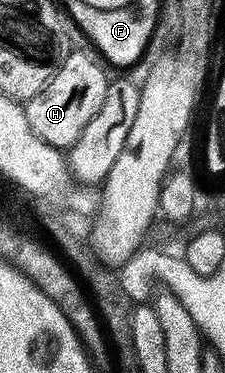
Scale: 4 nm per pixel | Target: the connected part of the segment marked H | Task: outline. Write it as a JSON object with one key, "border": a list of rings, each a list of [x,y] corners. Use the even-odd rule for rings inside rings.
{"border":[[[78,49],[71,50],[48,85],[44,85],[36,97],[25,100],[26,116],[28,125],[32,125],[32,133],[48,141],[48,145],[69,149],[82,136],[88,121],[100,113],[100,105],[104,105],[108,78],[102,72],[103,64],[93,54],[90,55]]]}

